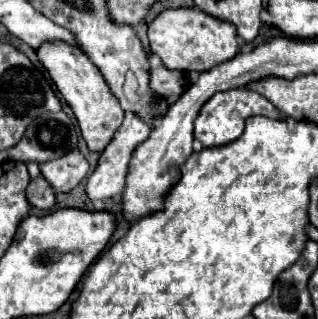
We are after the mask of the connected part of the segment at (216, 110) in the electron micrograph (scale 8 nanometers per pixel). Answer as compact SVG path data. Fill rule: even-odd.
M234 88L228 92L214 94L200 110L196 122L194 122L194 138L202 142L202 146L222 146L232 140L236 140L244 132L244 120L248 116L268 116L268 118L282 118L280 110L274 108L266 98L260 94L248 90L248 88Z

